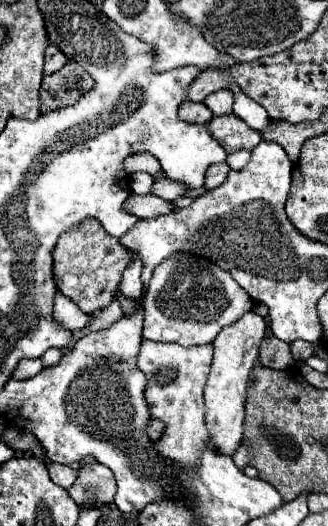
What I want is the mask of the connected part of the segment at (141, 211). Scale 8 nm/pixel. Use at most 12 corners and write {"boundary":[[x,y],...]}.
{"boundary":[[130,194],[124,210],[136,218],[152,218],[172,210],[158,196]]}

